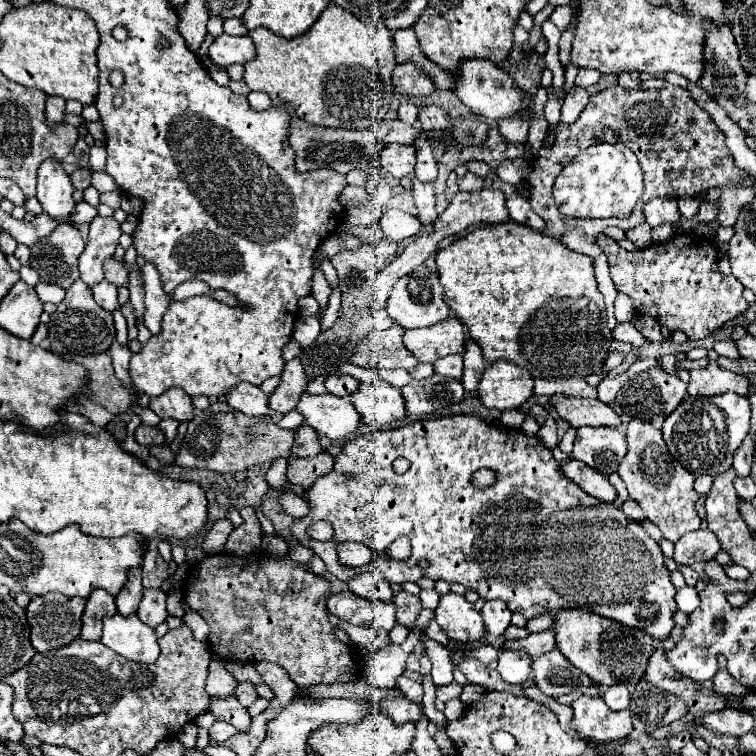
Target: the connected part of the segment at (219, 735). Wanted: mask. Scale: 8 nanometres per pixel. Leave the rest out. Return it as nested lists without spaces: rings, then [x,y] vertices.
[[[216,720],[216,722],[210,726],[208,732],[210,732],[210,738],[212,738],[212,740],[216,740],[218,744],[222,744],[224,740],[228,740],[230,736],[236,734],[236,728],[234,728],[232,724],[228,724],[228,722],[218,722],[218,720]]]

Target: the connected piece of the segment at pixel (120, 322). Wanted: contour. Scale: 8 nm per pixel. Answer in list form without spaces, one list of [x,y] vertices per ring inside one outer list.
[[[120,309],[116,310],[113,313],[114,325],[116,328],[116,340],[120,344],[128,343],[128,329],[127,322],[124,316],[122,315]]]

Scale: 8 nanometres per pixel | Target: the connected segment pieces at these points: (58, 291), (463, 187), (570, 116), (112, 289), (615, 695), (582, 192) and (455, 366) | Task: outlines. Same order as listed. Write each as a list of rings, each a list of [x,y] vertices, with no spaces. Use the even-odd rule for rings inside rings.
[[[38,282],[36,284],[36,292],[38,292],[38,298],[42,302],[52,302],[52,304],[60,304],[64,300],[64,290],[60,286],[54,286],[54,284],[44,284],[44,282]]]
[[[466,172],[464,178],[458,180],[459,190],[463,192],[472,192],[474,190],[482,190],[485,186],[484,178],[475,174]]]
[[[572,88],[562,102],[562,122],[572,124],[578,120],[580,112],[586,108],[590,94],[584,88]]]
[[[102,280],[100,284],[96,284],[96,288],[92,288],[92,294],[94,294],[94,300],[102,308],[106,308],[110,312],[114,312],[120,306],[118,304],[118,298],[116,298],[116,286],[114,284],[108,284],[106,280]]]
[[[618,684],[618,686],[612,686],[612,688],[606,688],[604,692],[604,702],[608,704],[610,710],[624,710],[628,708],[628,702],[630,702],[630,692],[624,684]]]
[[[594,144],[582,150],[556,178],[558,210],[570,218],[628,216],[642,194],[642,168],[636,154],[624,144]]]
[[[452,354],[446,358],[440,358],[434,362],[434,372],[460,380],[462,378],[462,356],[460,354]]]

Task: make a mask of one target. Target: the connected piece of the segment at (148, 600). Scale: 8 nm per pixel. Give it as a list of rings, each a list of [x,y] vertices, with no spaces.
[[[144,590],[142,602],[140,602],[140,608],[136,614],[142,622],[146,622],[152,628],[166,622],[166,618],[168,618],[166,594],[162,590]]]

